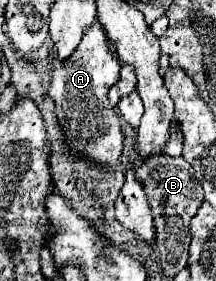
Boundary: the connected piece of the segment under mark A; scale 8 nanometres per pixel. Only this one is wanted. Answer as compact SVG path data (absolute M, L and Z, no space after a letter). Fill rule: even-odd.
M94 21L88 33L82 37L78 49L58 69L52 71L52 85L48 95L56 103L56 115L66 135L70 149L78 155L94 159L106 169L114 169L122 153L120 115L108 101L110 87L120 79L120 61L108 49L108 37L100 21Z

